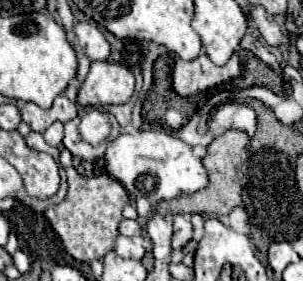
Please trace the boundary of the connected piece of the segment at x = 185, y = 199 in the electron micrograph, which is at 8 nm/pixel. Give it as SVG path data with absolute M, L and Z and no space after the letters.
M229 129L223 135L219 135L217 139L213 139L211 145L207 147L207 155L203 157L203 165L207 169L209 185L203 191L197 191L193 195L181 195L177 199L157 203L157 213L165 215L165 217L167 215L177 215L177 213L227 215L231 209L241 205L241 181L239 181L237 167L241 165L241 153L245 151L247 143L249 143L249 135L243 133L243 131L235 131L235 129Z

